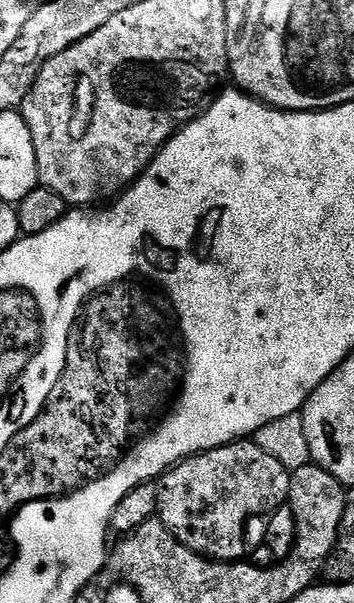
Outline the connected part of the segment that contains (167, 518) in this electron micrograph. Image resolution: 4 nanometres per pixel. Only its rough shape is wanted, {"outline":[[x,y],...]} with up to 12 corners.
{"outline":[[239,441],[174,464],[157,518],[232,563],[246,522],[290,497],[291,472]]}

